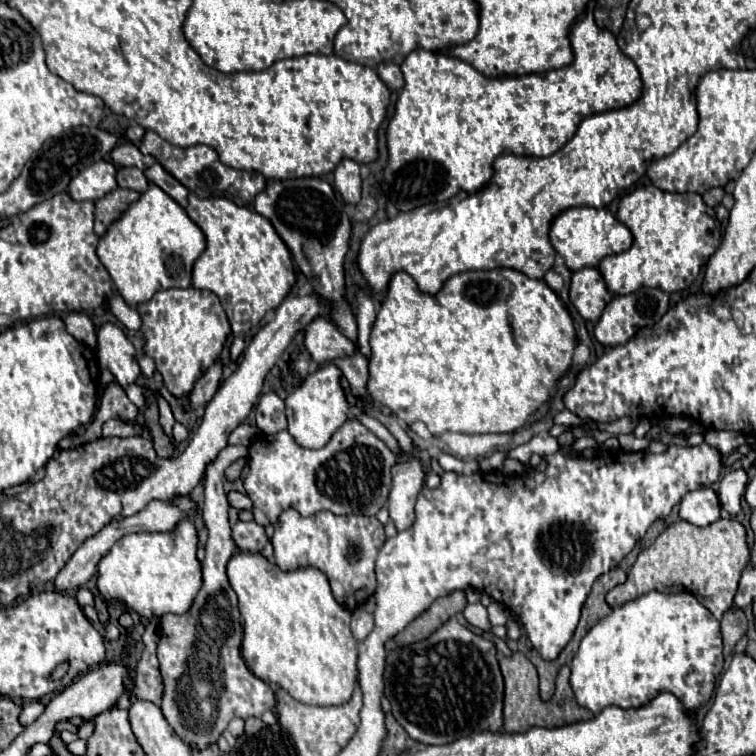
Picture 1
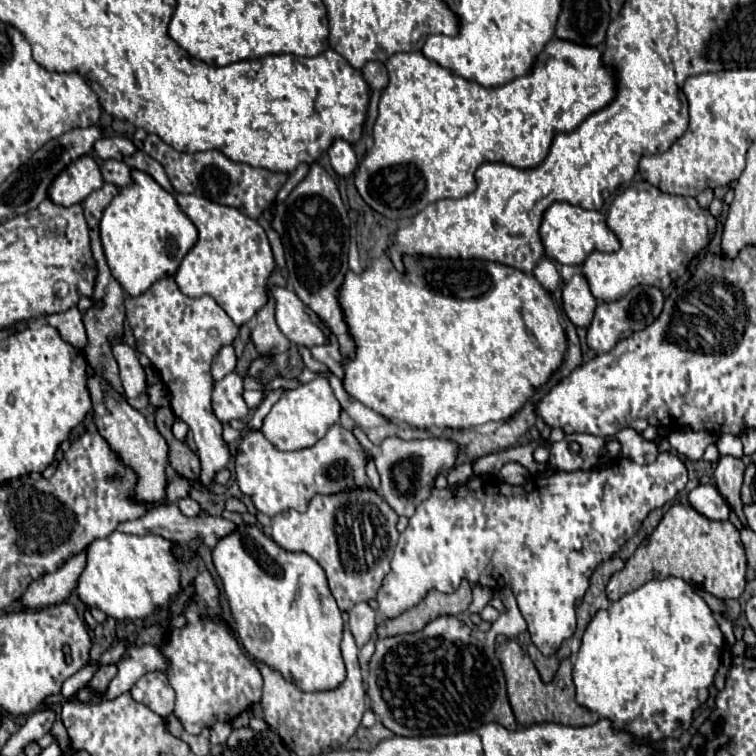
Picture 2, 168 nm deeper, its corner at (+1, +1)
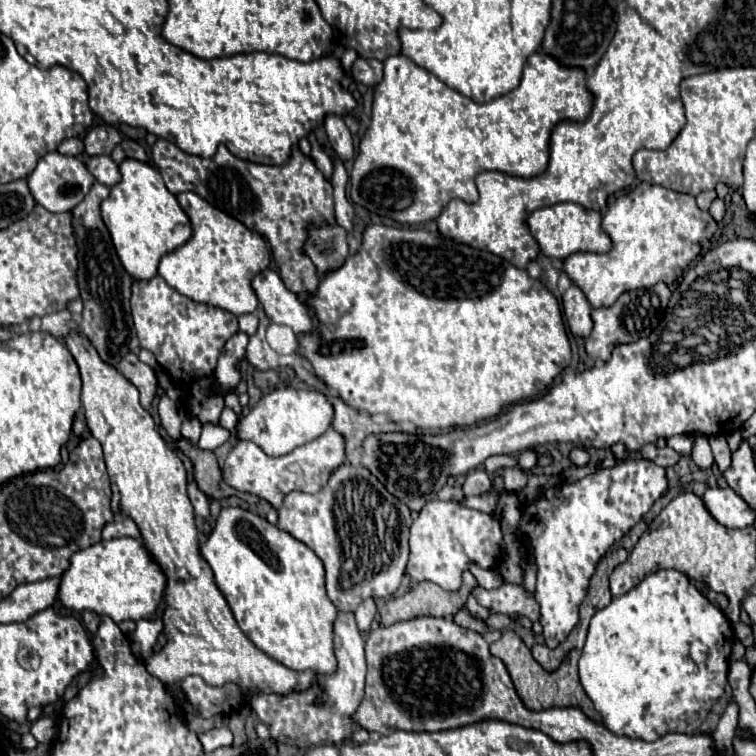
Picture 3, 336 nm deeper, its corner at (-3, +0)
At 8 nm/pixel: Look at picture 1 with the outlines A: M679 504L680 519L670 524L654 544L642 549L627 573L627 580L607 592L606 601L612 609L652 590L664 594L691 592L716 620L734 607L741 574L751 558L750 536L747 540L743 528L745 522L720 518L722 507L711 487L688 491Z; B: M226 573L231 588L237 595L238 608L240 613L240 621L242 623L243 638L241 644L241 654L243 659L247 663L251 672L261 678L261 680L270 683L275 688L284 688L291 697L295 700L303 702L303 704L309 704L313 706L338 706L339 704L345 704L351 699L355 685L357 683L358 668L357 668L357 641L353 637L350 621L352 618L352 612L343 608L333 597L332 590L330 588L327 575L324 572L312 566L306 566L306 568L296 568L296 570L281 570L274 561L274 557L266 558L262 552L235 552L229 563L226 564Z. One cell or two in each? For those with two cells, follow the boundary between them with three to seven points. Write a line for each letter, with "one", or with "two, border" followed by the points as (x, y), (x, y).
A: two, border (720, 518), (707, 525), (695, 525), (686, 519), (680, 519)
B: one

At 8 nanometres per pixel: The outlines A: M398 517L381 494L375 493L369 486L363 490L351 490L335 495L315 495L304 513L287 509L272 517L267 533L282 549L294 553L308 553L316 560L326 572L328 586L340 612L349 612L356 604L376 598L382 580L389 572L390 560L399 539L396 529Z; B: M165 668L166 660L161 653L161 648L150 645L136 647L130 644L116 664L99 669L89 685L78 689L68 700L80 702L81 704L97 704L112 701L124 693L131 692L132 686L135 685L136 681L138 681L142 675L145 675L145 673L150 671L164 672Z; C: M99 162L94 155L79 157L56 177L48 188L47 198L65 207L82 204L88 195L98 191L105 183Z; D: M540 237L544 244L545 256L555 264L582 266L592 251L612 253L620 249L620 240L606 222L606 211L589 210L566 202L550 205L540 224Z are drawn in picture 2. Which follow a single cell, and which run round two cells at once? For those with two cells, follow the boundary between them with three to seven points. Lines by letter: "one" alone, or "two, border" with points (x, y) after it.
A: one
B: two, border (116, 664), (116, 672), (103, 690), (98, 690), (89, 683)
C: one
D: one

